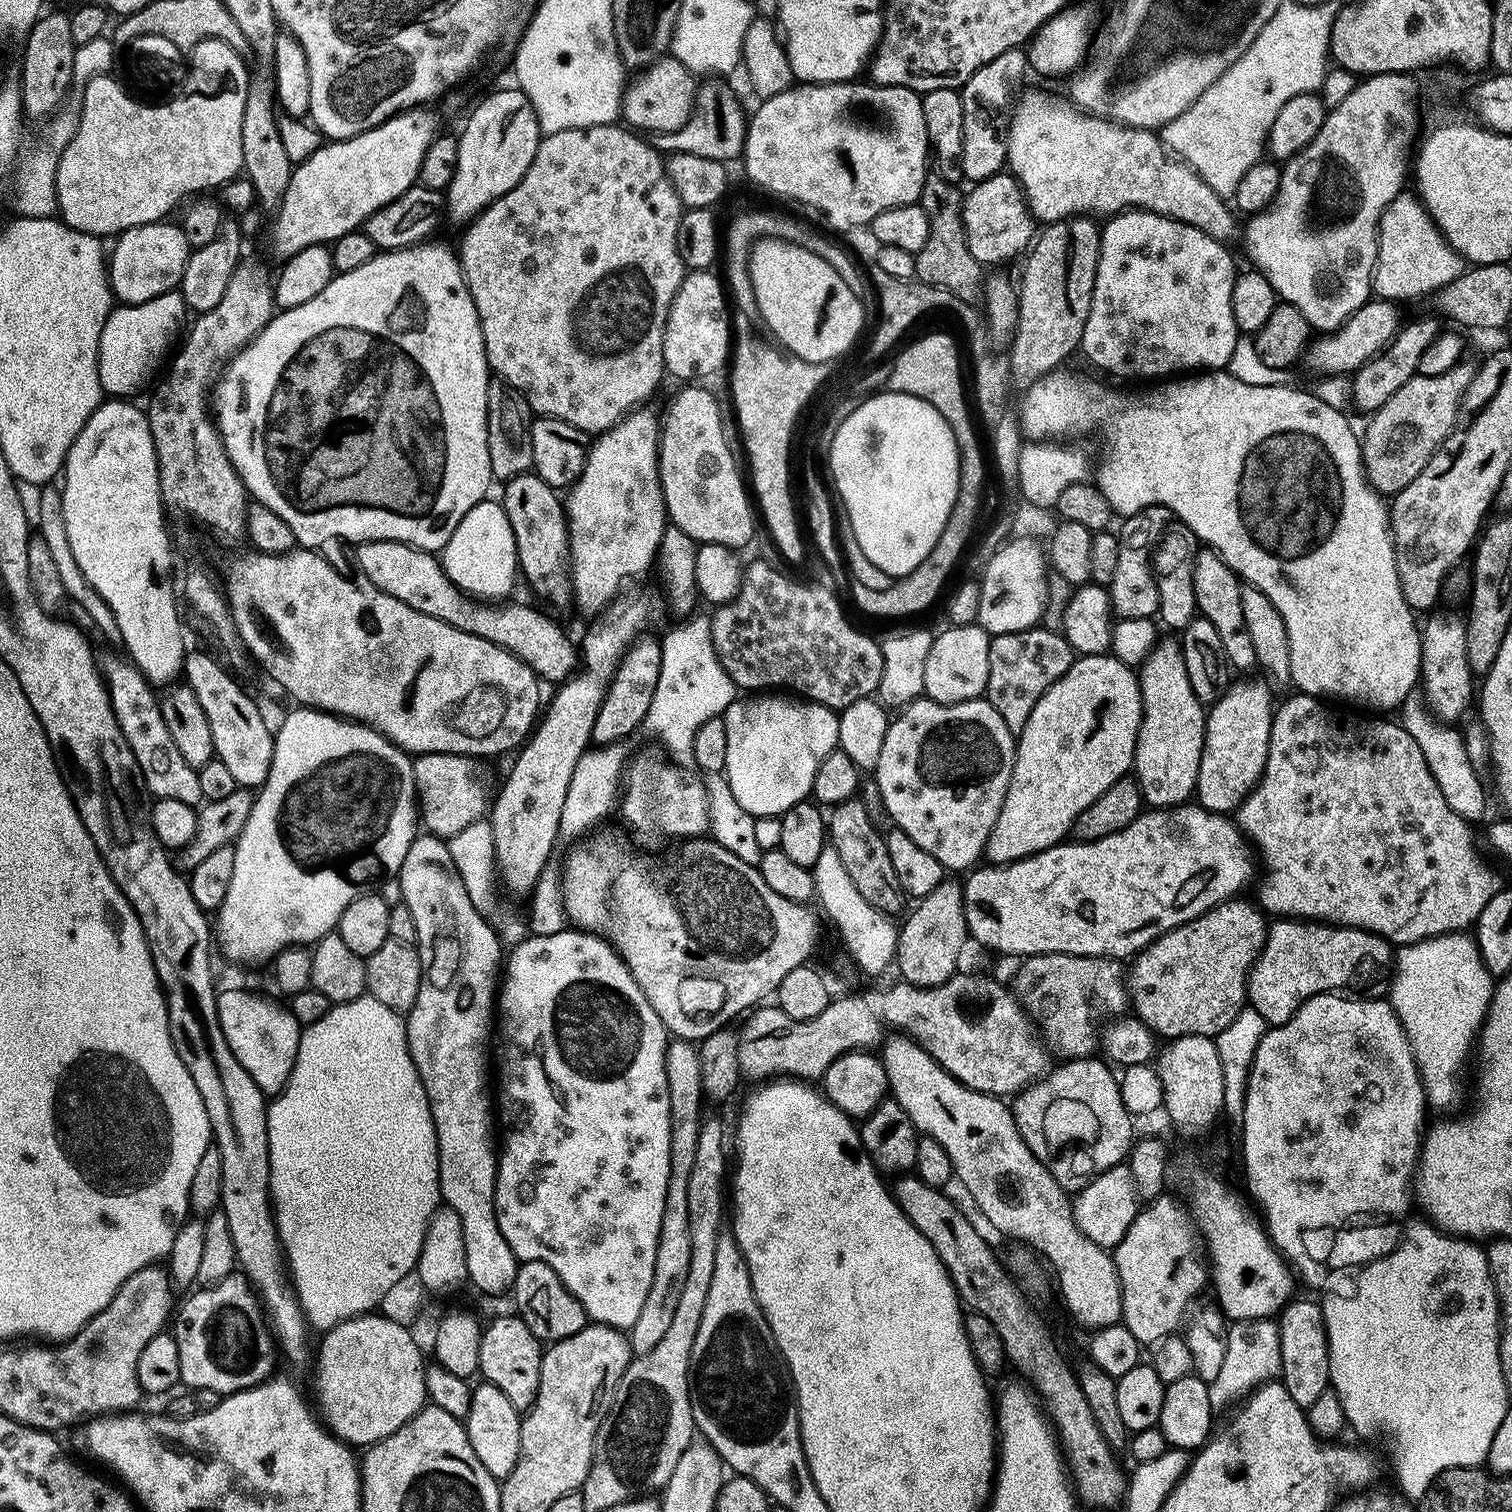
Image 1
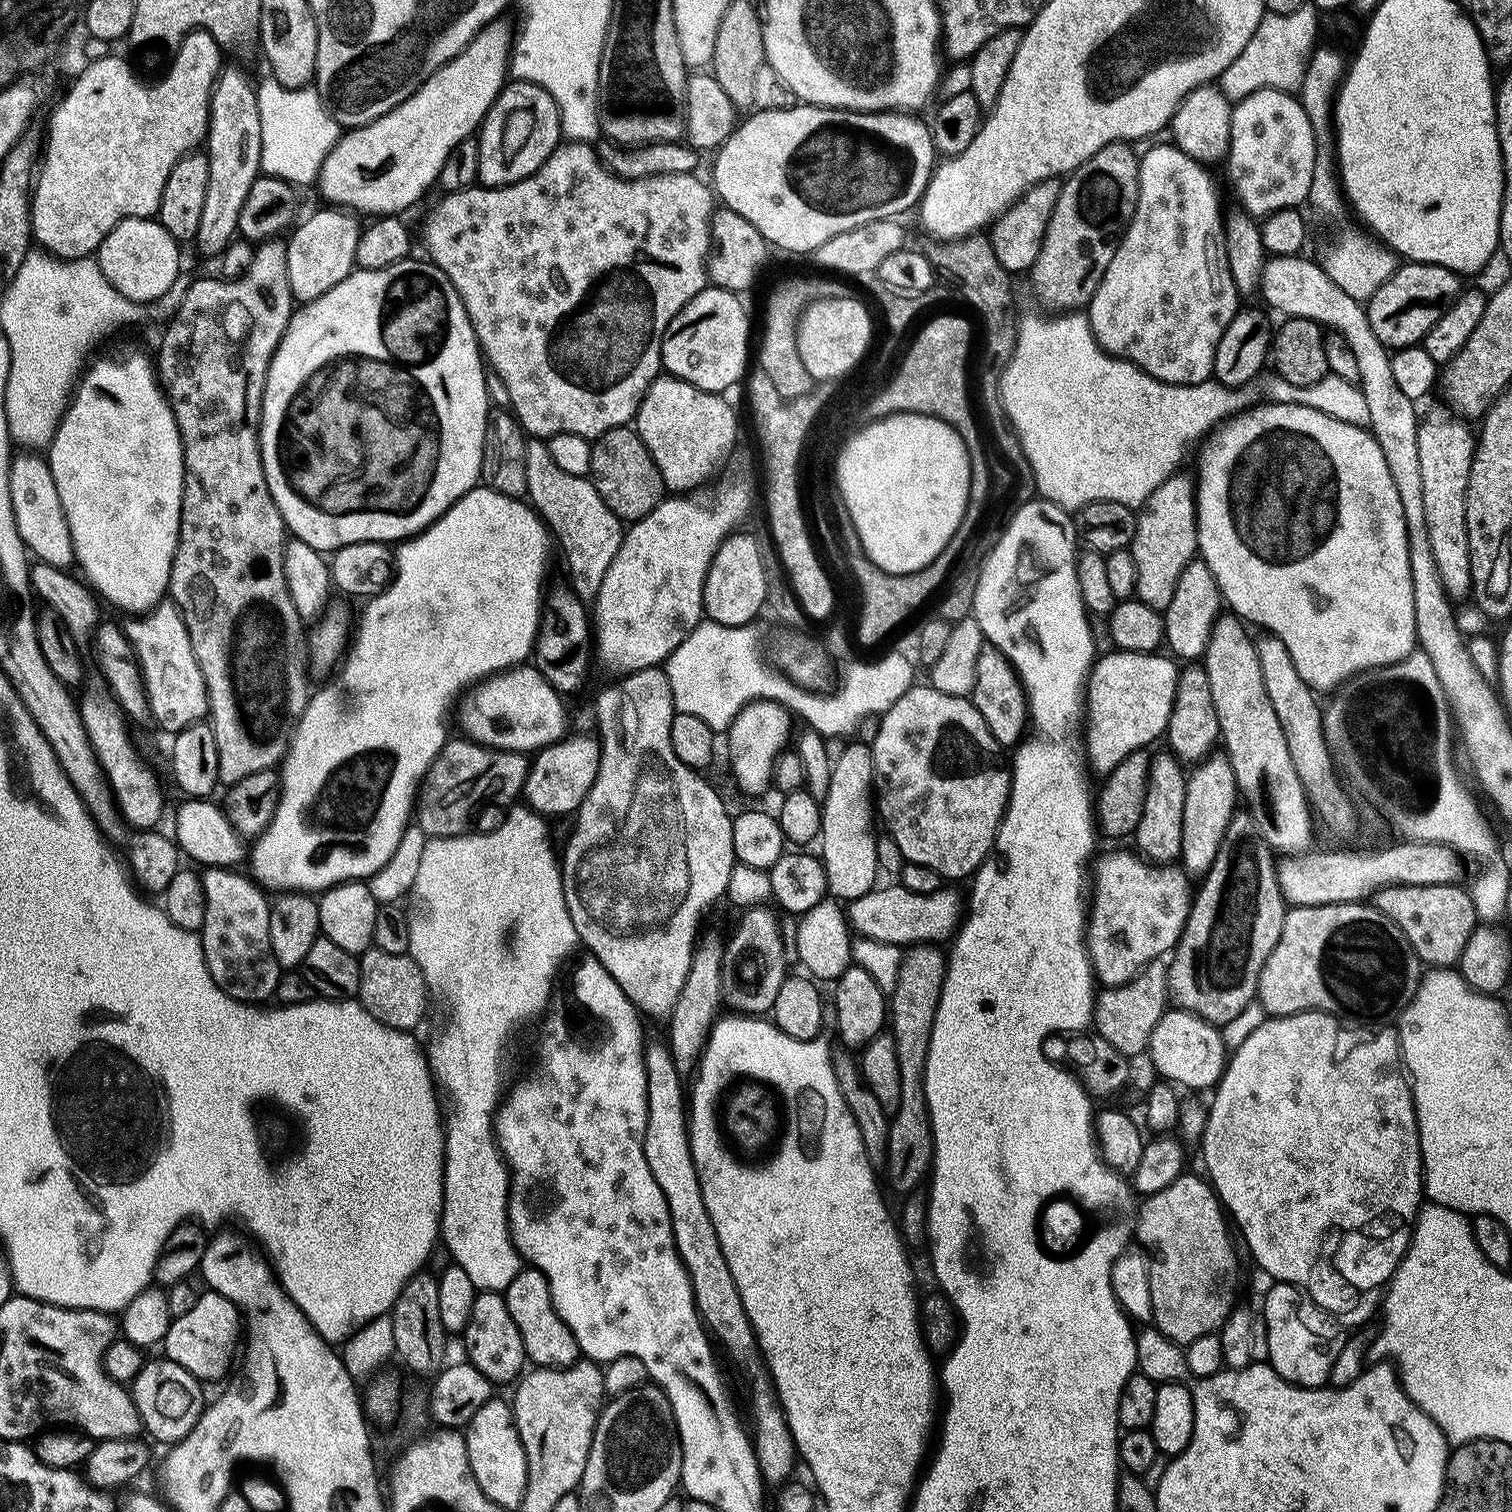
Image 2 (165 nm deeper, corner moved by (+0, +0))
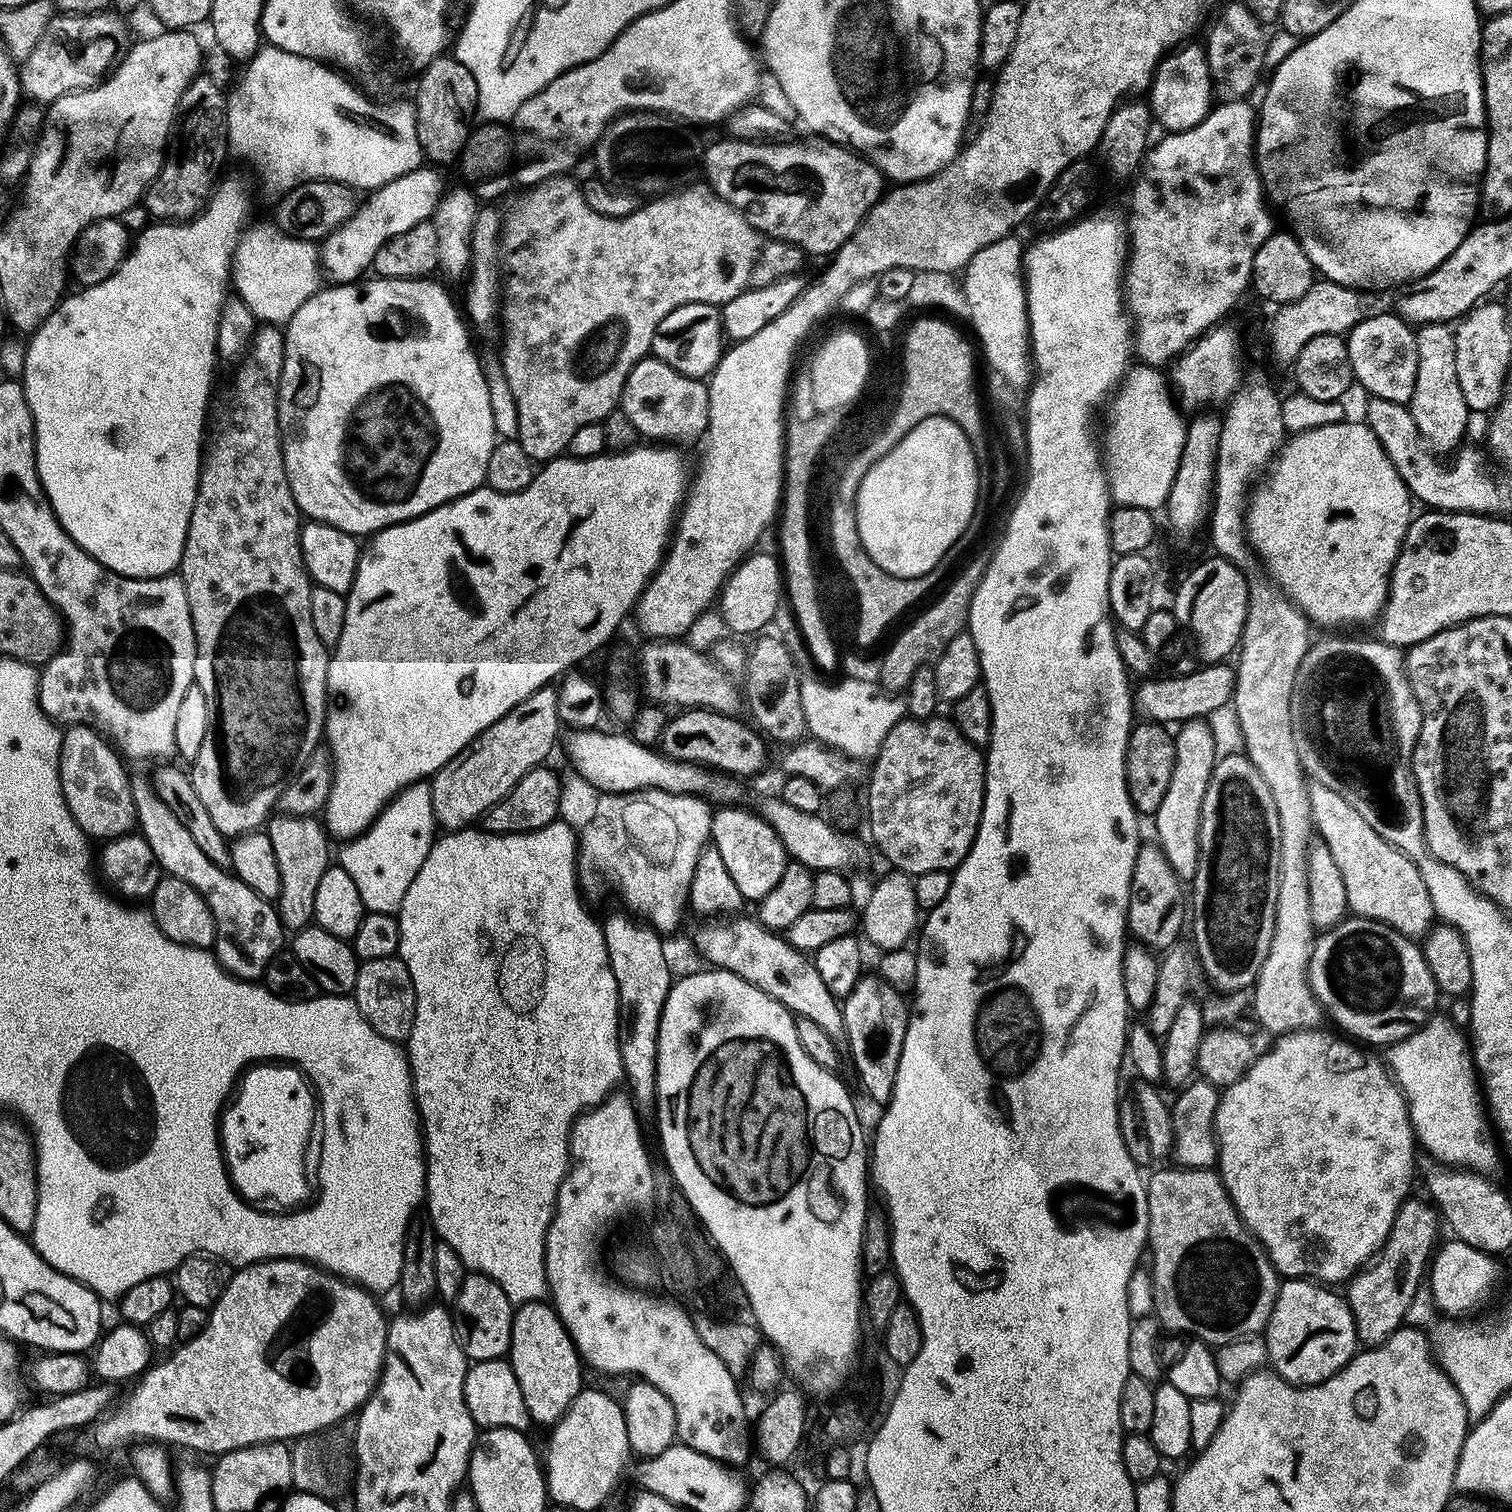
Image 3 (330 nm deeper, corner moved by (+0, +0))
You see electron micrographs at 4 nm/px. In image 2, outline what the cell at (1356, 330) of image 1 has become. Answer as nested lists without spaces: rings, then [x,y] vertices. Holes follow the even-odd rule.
[[[1404,262],[1391,278],[1378,286],[1366,301],[1370,327],[1380,343],[1388,350],[1399,350],[1419,345],[1424,335],[1442,318],[1442,314],[1456,301],[1462,291],[1461,277],[1437,264]]]

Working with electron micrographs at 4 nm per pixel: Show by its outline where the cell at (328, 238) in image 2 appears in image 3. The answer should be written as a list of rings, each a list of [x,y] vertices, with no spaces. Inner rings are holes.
[[[421,166],[369,191],[353,215],[324,237],[319,245],[323,275],[336,284],[359,281],[365,275],[363,272],[371,269],[374,254],[378,254],[390,238],[398,238],[398,234],[406,234],[406,230],[414,230],[414,226],[431,221],[446,191],[446,183],[436,172],[439,171],[435,167]]]

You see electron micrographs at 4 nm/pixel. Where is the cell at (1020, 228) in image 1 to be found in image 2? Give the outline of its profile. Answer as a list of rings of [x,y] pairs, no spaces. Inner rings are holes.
[[[1056,178],[1033,184],[1001,216],[997,216],[992,221],[990,225],[992,248],[994,254],[997,255],[998,262],[1009,274],[1016,274],[1016,272],[1027,273],[1035,259],[1038,258],[1039,248],[1043,244],[1051,214],[1054,213],[1060,187],[1061,181]]]

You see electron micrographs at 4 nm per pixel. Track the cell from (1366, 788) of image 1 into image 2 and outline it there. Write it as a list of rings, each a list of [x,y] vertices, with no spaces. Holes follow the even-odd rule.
[[[1393,886],[1375,893],[1374,907],[1390,918],[1402,930],[1410,946],[1418,954],[1421,965],[1432,968],[1452,968],[1459,965],[1462,950],[1470,942],[1470,934],[1478,926],[1476,907],[1471,895],[1460,886],[1410,888]]]

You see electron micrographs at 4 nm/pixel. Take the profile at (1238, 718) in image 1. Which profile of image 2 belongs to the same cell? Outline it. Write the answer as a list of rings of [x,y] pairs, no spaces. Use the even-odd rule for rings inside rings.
[[[1220,752],[1211,753],[1198,762],[1187,777],[1185,809],[1182,814],[1180,862],[1189,875],[1202,878],[1213,865],[1229,822],[1235,816],[1239,788],[1227,755]]]

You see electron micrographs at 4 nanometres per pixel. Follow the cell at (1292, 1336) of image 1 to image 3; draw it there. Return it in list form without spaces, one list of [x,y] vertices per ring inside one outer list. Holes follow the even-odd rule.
[[[1288,1278],[1281,1283],[1276,1292],[1274,1310],[1268,1319],[1268,1327],[1262,1333],[1267,1359],[1277,1376],[1286,1377],[1291,1384],[1299,1384],[1301,1388],[1308,1388],[1312,1384],[1321,1384],[1352,1361],[1358,1351],[1354,1318],[1350,1314],[1347,1299],[1336,1292],[1339,1291],[1307,1278]]]

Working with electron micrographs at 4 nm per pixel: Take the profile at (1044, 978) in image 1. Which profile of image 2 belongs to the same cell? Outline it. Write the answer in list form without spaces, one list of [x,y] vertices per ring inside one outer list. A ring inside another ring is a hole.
[[[1163,959],[1151,960],[1137,972],[1130,982],[1120,984],[1117,988],[1105,987],[1096,997],[1094,1009],[1094,1028],[1110,1046],[1119,1048],[1122,1055],[1135,1058],[1147,1049],[1150,1034],[1169,1007],[1168,965]]]

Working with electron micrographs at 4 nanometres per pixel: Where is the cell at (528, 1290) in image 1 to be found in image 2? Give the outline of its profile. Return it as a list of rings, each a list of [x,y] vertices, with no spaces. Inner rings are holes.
[[[531,1266],[521,1267],[514,1282],[510,1282],[510,1286],[504,1289],[502,1295],[506,1302],[506,1310],[510,1310],[510,1318],[514,1318],[514,1326],[518,1326],[518,1334],[522,1334],[525,1357],[535,1367],[569,1368],[581,1359],[582,1353],[578,1342],[570,1326],[566,1326],[558,1310],[554,1310],[550,1286],[538,1269]]]

